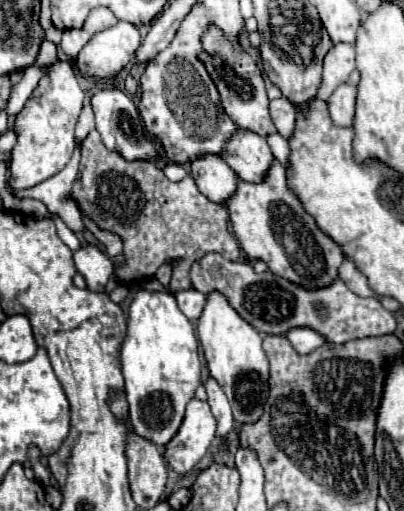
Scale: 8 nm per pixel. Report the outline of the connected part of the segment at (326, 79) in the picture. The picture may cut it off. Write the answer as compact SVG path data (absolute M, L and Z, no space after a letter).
M335 44L323 60L323 80L317 90L319 100L327 100L331 92L343 84L355 70L355 48L351 44Z

